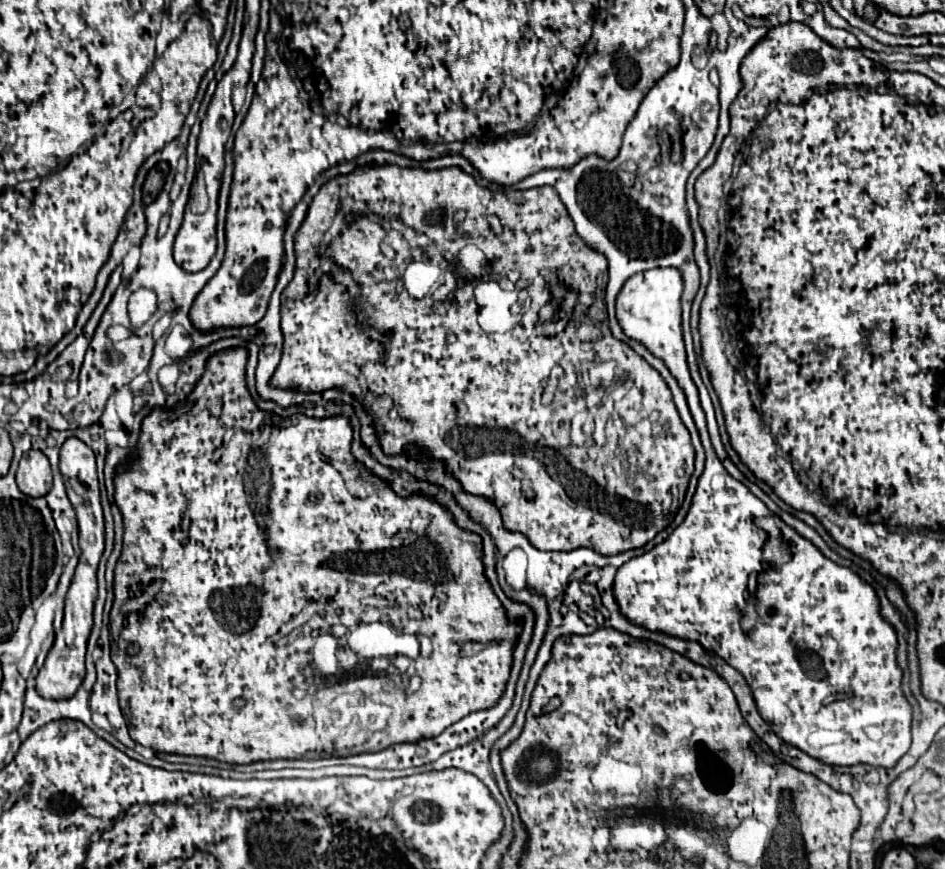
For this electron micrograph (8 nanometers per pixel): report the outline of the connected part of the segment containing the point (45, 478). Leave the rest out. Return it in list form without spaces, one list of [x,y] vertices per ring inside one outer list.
[[[29,450],[23,454],[17,470],[17,486],[25,496],[39,498],[45,496],[53,486],[53,476],[49,468],[49,460],[43,452]]]

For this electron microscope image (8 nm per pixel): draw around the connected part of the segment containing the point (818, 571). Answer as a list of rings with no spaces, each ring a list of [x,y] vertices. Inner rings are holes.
[[[653,268],[631,276],[617,296],[617,320],[623,332],[661,358],[683,388],[707,456],[705,472],[699,478],[693,504],[683,524],[679,524],[663,544],[619,568],[613,594],[621,614],[629,622],[649,628],[651,632],[669,632],[669,636],[681,636],[681,640],[697,640],[707,652],[715,652],[741,672],[753,692],[761,718],[787,744],[831,766],[871,764],[877,768],[893,768],[911,746],[913,720],[911,704],[901,690],[903,670],[897,664],[897,632],[881,616],[879,598],[871,584],[853,570],[837,566],[825,558],[819,548],[781,520],[777,520],[777,526],[793,550],[793,560],[779,568],[763,562],[763,548],[769,536],[757,526],[757,520],[771,516],[771,510],[745,484],[729,476],[711,446],[705,412],[699,404],[699,392],[691,380],[685,356],[681,334],[681,292],[683,280],[677,268]],[[753,574],[757,574],[755,612],[759,614],[759,620],[745,632],[739,618],[747,598],[747,584]]]

